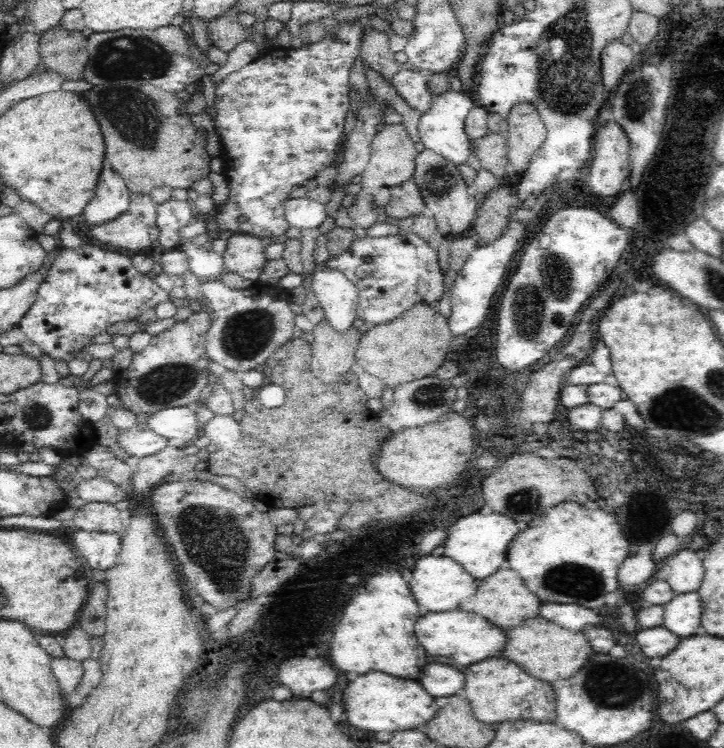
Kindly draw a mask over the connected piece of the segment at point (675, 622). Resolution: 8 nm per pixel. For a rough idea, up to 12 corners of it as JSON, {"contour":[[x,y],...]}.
{"contour":[[698,591],[676,594],[663,607],[663,626],[688,638],[701,633]]}

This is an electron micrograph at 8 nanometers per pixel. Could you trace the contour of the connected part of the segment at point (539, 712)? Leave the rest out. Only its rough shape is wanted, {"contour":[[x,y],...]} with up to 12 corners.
{"contour":[[516,662],[466,668],[478,721],[552,722],[552,684]]}

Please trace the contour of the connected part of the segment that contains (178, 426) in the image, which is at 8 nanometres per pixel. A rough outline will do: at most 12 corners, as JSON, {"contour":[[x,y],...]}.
{"contour":[[193,406],[166,408],[147,423],[173,447],[201,434]]}

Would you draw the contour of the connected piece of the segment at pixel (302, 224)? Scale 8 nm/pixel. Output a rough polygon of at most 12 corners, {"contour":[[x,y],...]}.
{"contour":[[310,197],[284,203],[289,226],[308,230],[326,220],[325,205]]}

